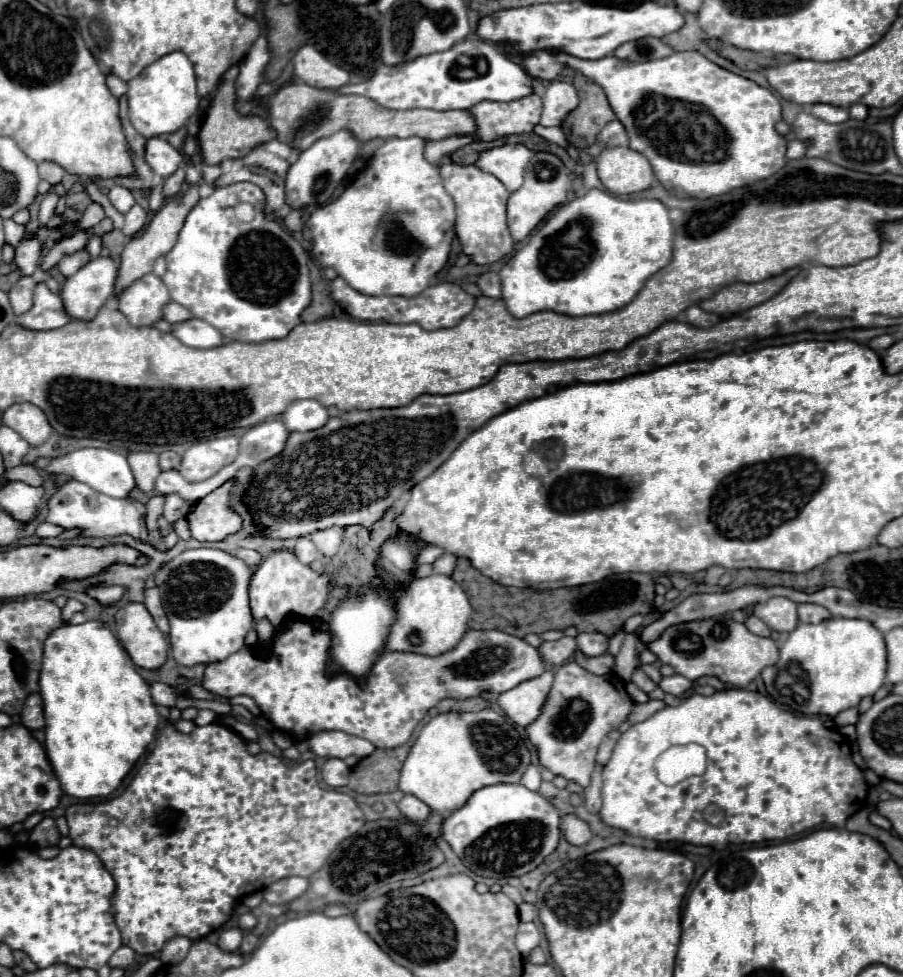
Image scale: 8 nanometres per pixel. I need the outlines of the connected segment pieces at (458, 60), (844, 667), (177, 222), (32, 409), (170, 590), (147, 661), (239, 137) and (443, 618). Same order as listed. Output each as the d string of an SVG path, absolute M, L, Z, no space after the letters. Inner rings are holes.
M466 37L466 41L460 41L458 45L452 45L450 49L442 53L430 53L416 57L414 61L404 61L402 65L382 65L376 69L376 73L358 85L344 85L336 93L354 93L354 95L366 95L372 101L376 101L382 107L388 109L436 109L436 111L448 111L448 109L470 109L480 101L514 101L520 97L526 97L532 93L532 79L526 75L526 71L512 61L506 53L496 49L492 43L486 43L478 37Z
M834 617L818 625L800 623L782 645L778 663L762 671L762 679L768 695L780 707L800 715L836 717L884 685L884 635L862 619Z
M190 187L182 197L176 197L172 201L168 201L166 205L162 205L162 209L152 217L152 221L148 223L148 227L144 229L142 235L136 235L132 237L132 241L124 247L124 253L122 253L122 261L120 261L120 271L118 271L118 279L116 279L116 293L114 295L120 295L122 289L130 287L134 281L138 281L138 277L144 277L146 273L152 271L152 265L158 257L166 255L174 243L176 243L176 237L178 237L178 231L182 229L182 223L184 223L184 217L188 215L188 211L198 203L200 195L198 195L198 187Z
M32 403L12 405L4 411L2 423L24 437L32 447L40 447L52 435L52 427L46 415Z
M190 549L162 565L156 573L162 605L170 621L172 657L186 667L224 661L244 647L246 633L254 627L248 607L248 581L252 567L218 549Z
M128 603L116 613L120 643L132 663L142 669L160 669L168 657L168 641L156 627L148 609L140 603Z
M222 81L220 87L216 89L214 97L210 99L208 107L206 107L206 117L204 117L204 123L202 123L198 137L200 137L200 143L202 143L202 157L208 165L222 163L224 159L244 157L246 153L250 153L250 149L276 139L274 129L270 129L270 125L262 117L238 115L234 101L236 101L234 87L226 85L226 81Z
M430 575L424 579L414 579L404 587L404 593L396 601L396 623L390 627L388 637L388 651L400 653L418 653L436 657L442 655L464 637L468 631L472 607L468 603L466 593L462 587L446 575Z

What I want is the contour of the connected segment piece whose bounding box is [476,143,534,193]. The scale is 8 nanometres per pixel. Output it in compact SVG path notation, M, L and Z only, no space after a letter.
M522 143L500 145L482 151L476 161L476 167L498 177L498 181L502 181L502 185L512 193L522 185L524 169L532 155L534 153Z

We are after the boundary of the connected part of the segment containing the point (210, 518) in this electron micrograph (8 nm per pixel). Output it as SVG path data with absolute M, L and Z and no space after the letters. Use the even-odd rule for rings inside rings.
M228 479L224 485L200 499L194 511L188 513L190 531L196 541L216 543L240 531L242 517L230 507L230 491L234 485L236 479Z

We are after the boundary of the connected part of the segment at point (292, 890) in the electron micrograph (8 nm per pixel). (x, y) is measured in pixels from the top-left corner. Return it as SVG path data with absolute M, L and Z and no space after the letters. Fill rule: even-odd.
M286 877L282 881L276 881L274 885L266 887L262 891L264 899L268 903L290 903L292 899L300 897L304 891L308 889L308 879L302 879L302 877Z

